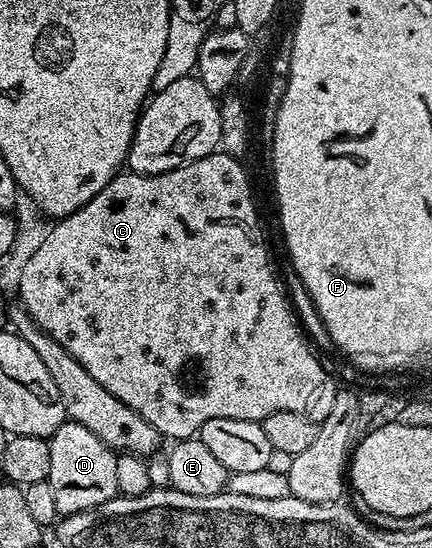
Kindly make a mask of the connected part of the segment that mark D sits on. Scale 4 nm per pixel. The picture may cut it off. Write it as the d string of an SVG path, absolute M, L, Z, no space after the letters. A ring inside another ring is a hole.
M65 420L54 435L47 438L50 447L50 475L47 481L54 487L54 499L61 515L98 507L118 493L117 454L94 431L82 423Z

